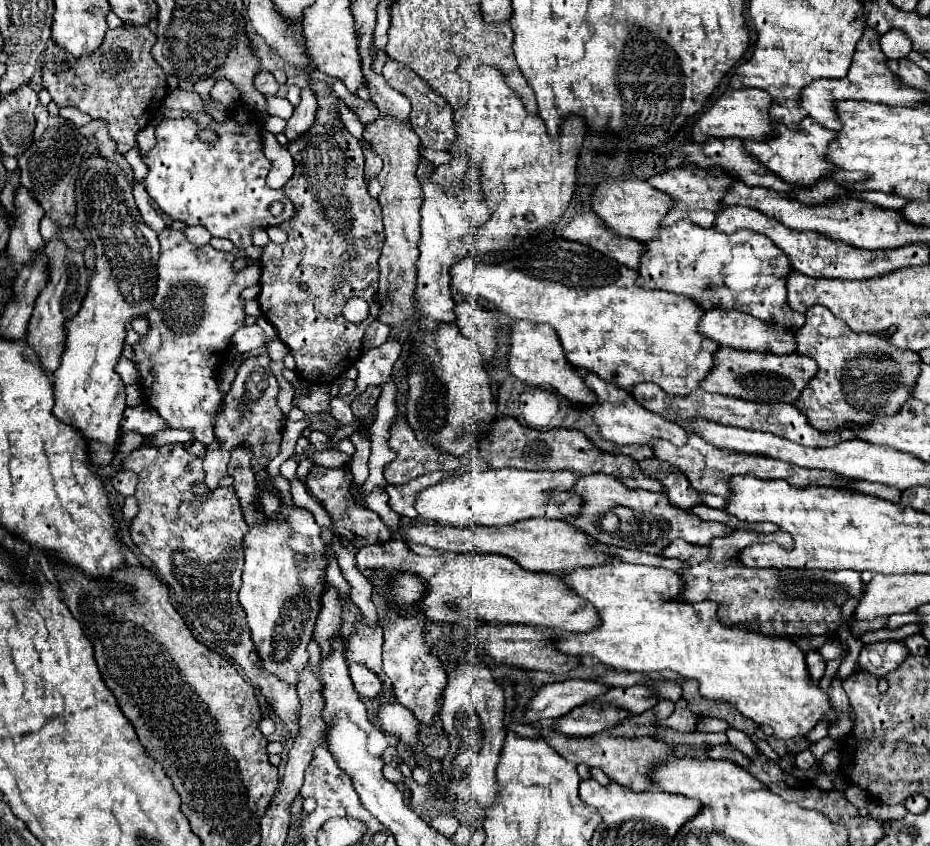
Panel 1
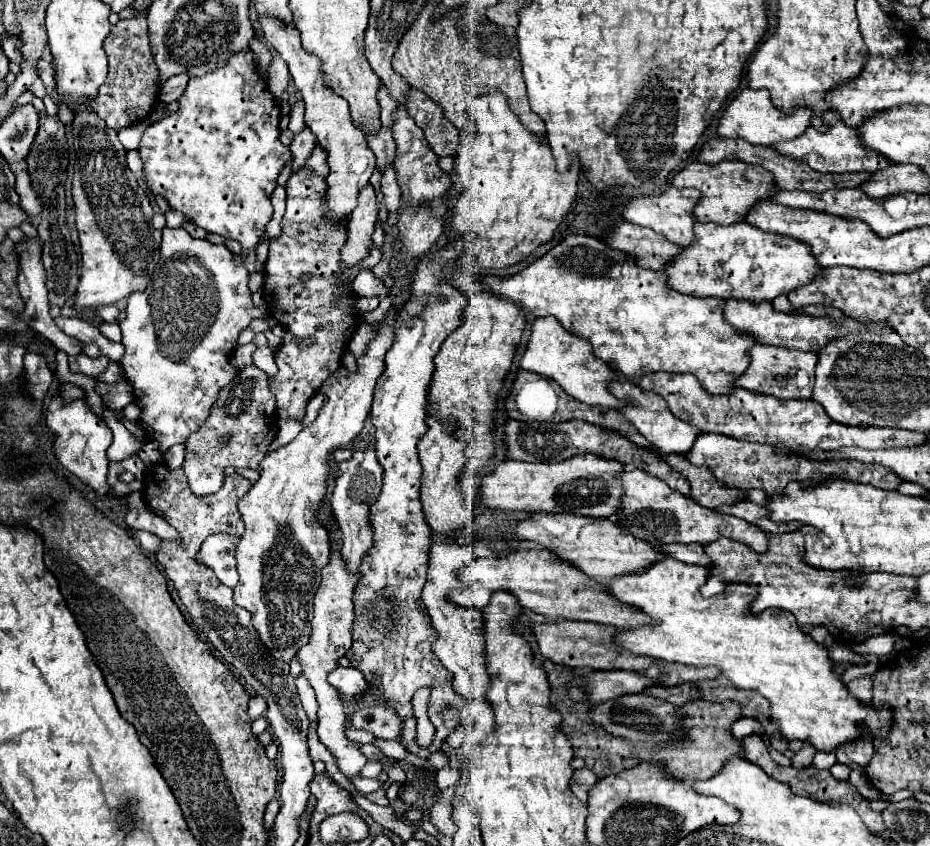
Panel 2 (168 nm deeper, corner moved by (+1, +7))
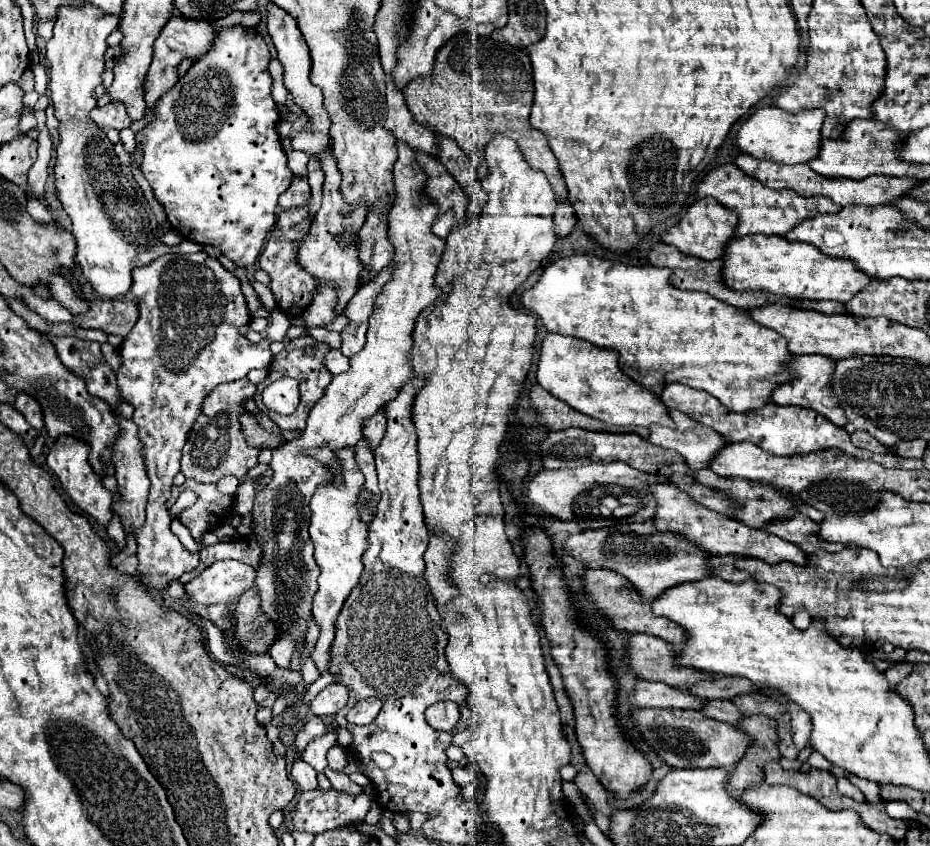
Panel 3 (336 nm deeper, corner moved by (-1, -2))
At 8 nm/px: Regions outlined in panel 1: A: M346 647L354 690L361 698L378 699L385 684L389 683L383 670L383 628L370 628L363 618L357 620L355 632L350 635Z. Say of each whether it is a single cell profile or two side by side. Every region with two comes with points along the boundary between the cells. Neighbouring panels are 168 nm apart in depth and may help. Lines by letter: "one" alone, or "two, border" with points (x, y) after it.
A: two, border (351, 662), (355, 661), (364, 664), (384, 684)

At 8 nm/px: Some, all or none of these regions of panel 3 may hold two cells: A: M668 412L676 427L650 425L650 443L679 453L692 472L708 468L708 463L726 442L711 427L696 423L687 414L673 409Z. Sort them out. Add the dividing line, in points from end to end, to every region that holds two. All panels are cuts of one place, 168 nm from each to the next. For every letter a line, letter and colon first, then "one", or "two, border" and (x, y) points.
A: one

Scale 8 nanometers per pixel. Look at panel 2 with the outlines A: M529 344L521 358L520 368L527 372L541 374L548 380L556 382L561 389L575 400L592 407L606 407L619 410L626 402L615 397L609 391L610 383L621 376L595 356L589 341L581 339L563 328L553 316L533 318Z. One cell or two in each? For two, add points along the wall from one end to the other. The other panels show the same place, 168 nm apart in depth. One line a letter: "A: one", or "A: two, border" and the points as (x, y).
A: one

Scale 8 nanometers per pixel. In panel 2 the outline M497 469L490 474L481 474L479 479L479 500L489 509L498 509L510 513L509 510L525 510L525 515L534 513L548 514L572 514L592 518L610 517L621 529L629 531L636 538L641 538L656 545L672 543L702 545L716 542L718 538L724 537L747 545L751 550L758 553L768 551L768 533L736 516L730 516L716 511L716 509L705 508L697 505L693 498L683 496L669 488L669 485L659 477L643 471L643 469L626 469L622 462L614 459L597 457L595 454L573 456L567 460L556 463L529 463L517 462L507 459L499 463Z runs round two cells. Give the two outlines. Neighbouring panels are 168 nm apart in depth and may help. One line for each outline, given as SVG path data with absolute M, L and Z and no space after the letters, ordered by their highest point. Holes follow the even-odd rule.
M595 454L573 456L556 463L529 463L507 459L496 467L497 469L490 474L481 474L478 499L489 509L498 509L507 513L510 513L509 510L525 510L529 512L525 515L548 513L611 518L622 507L622 497L626 494L618 481L619 475L626 470L625 464L614 459L597 457Z
M626 469L619 475L618 481L626 494L622 497L622 507L611 518L621 529L629 531L636 538L656 545L672 543L707 545L724 537L745 544L754 552L768 551L768 533L758 526L736 516L723 514L716 509L697 505L693 498L683 496L680 492L669 488L664 480L643 471L643 469Z

